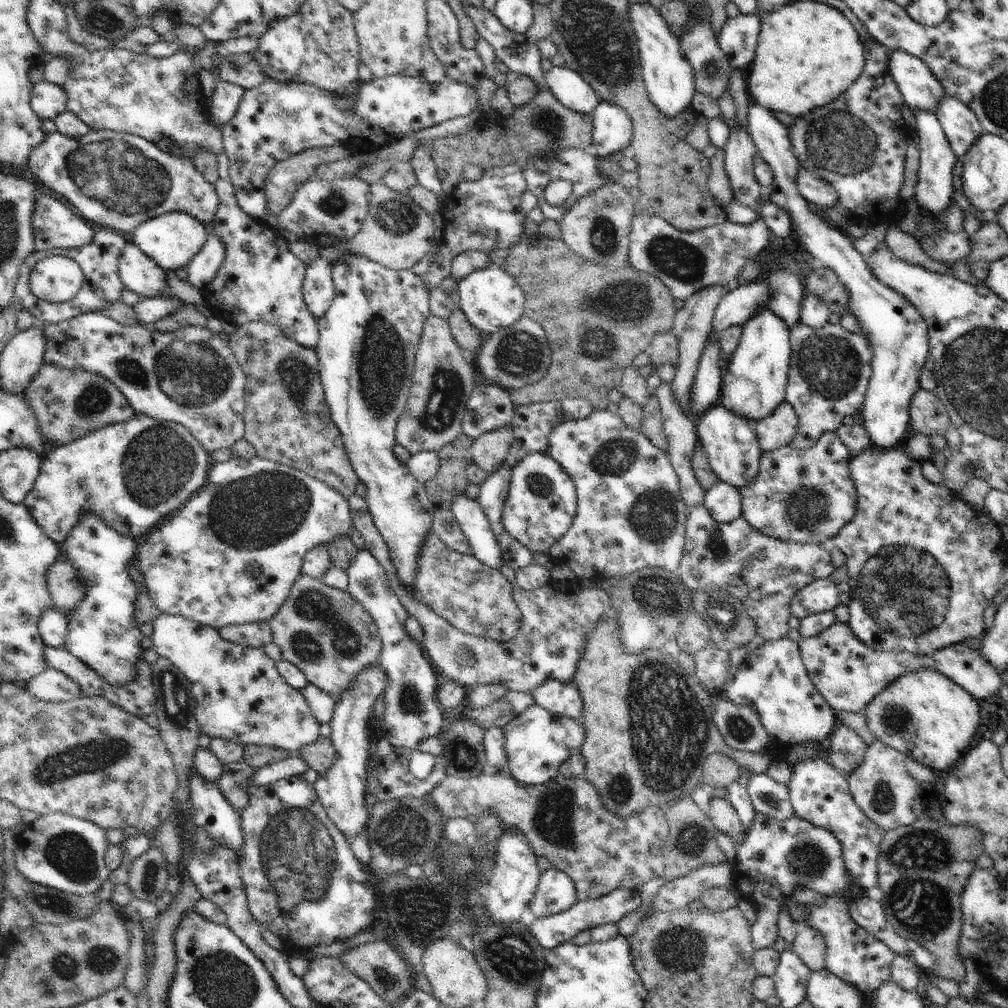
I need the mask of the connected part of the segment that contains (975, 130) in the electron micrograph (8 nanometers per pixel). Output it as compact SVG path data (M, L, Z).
M946 94L940 101L936 115L958 160L986 133L971 108Z

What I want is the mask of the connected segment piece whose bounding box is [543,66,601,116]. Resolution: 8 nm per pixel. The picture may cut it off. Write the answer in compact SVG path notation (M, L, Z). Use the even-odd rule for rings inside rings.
M553 67L544 74L544 83L554 93L554 96L570 110L592 115L600 104L599 94L577 72L568 67Z

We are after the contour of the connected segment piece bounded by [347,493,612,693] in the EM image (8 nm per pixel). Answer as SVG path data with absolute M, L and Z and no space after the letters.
M354 493L348 500L353 527L360 532L364 538L365 548L385 568L391 589L397 594L400 602L408 611L409 616L416 617L424 629L425 637L421 642L421 648L426 658L430 661L433 669L442 680L450 680L460 683L462 686L472 690L474 687L492 683L504 683L508 691L531 693L539 687L546 679L558 679L565 683L572 682L579 658L585 649L585 638L587 634L598 624L598 621L608 612L612 612L610 596L598 584L590 589L582 589L578 583L558 583L550 581L533 591L525 591L520 587L513 588L513 597L521 612L521 627L517 635L507 643L497 643L493 640L467 635L456 630L447 620L438 616L428 605L418 600L414 594L409 593L403 584L397 579L396 569L390 560L389 548L380 531L374 526L372 515L368 510L365 498Z

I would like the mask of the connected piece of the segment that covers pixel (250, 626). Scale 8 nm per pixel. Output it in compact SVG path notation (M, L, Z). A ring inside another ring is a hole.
M268 622L228 625L219 629L220 636L228 642L242 647L263 649L272 643L272 631Z

